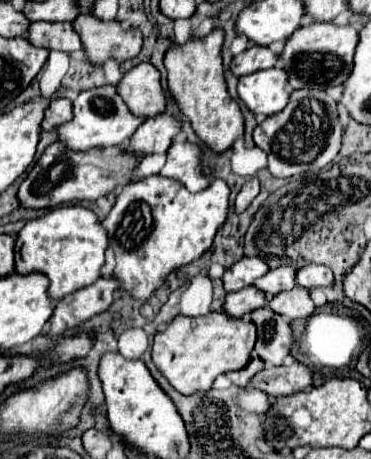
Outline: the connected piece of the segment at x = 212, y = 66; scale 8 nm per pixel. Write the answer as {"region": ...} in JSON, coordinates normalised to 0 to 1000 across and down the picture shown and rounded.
{"region":[[[574,63],[553,81],[515,81],[493,98],[461,98],[445,115],[456,198],[472,211],[488,242],[509,255],[526,290],[585,333],[617,325],[639,298],[655,294],[655,251],[612,203],[612,181],[601,168],[596,102],[606,89],[601,63]]]}

